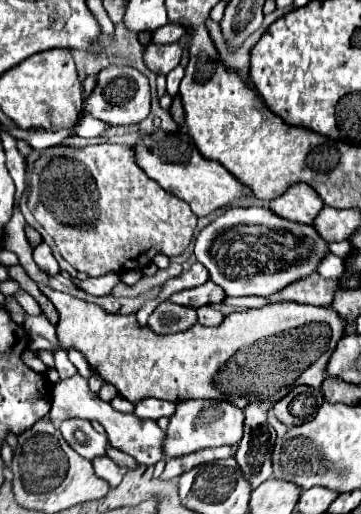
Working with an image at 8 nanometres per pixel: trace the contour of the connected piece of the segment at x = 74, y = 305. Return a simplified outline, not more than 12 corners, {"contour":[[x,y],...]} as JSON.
{"contour":[[41,290],[129,400],[271,406],[317,388],[335,310],[277,302],[155,334]]}

